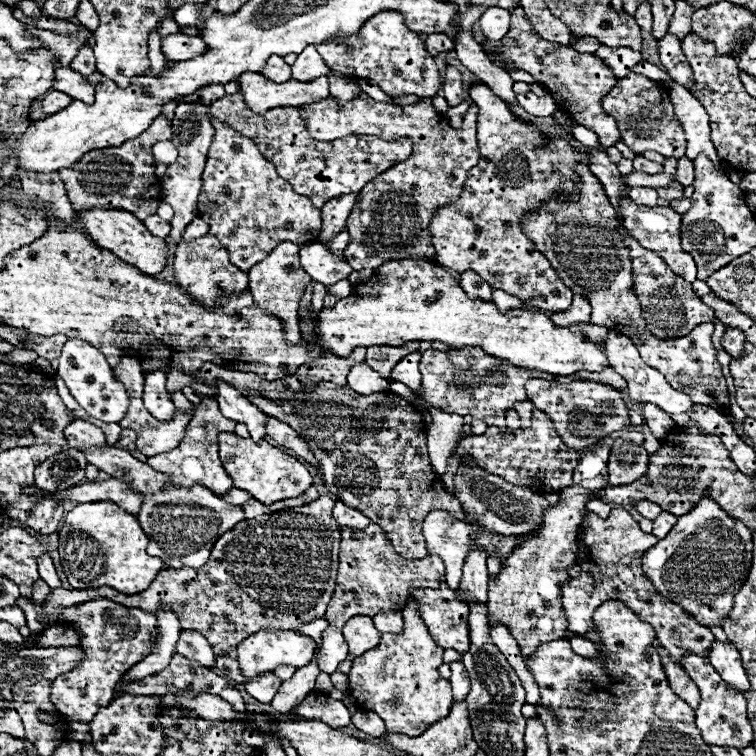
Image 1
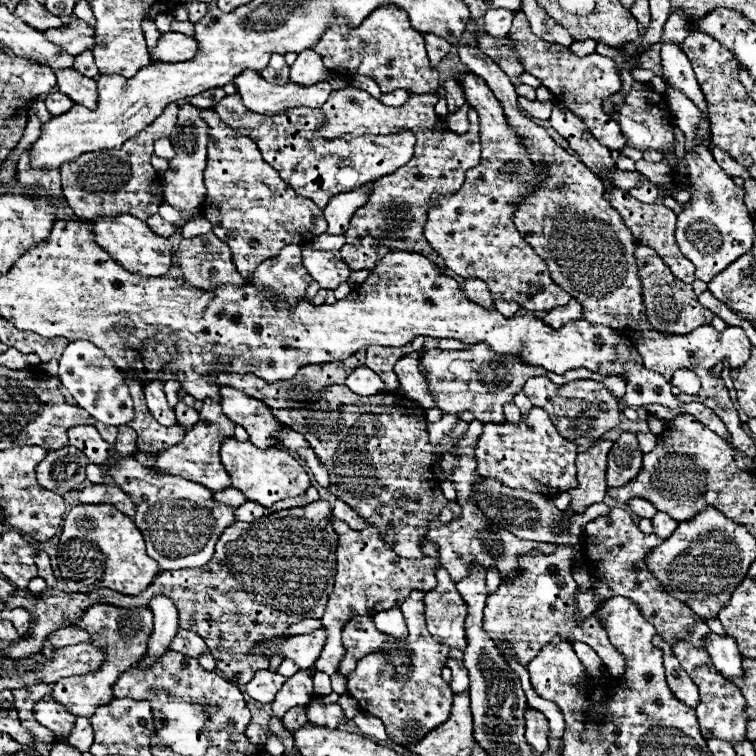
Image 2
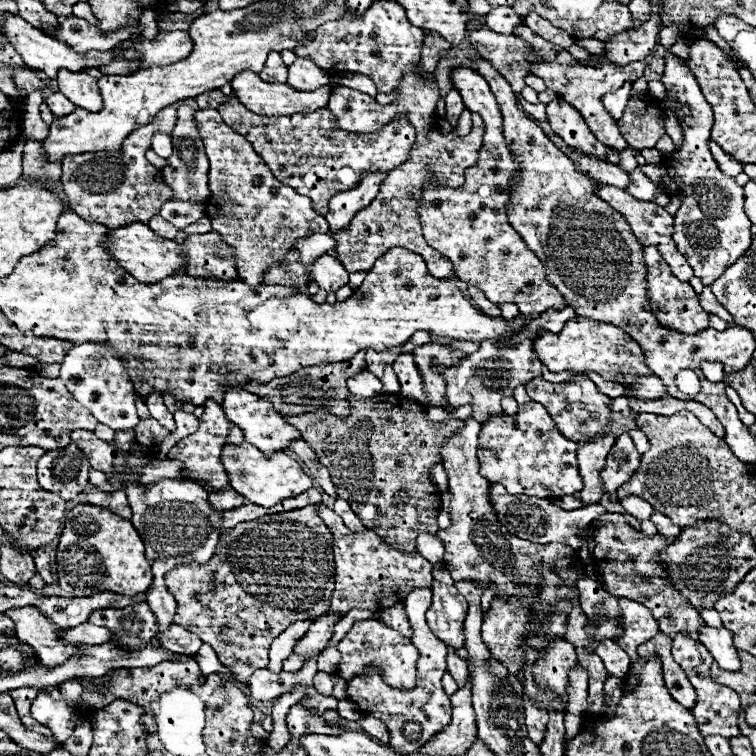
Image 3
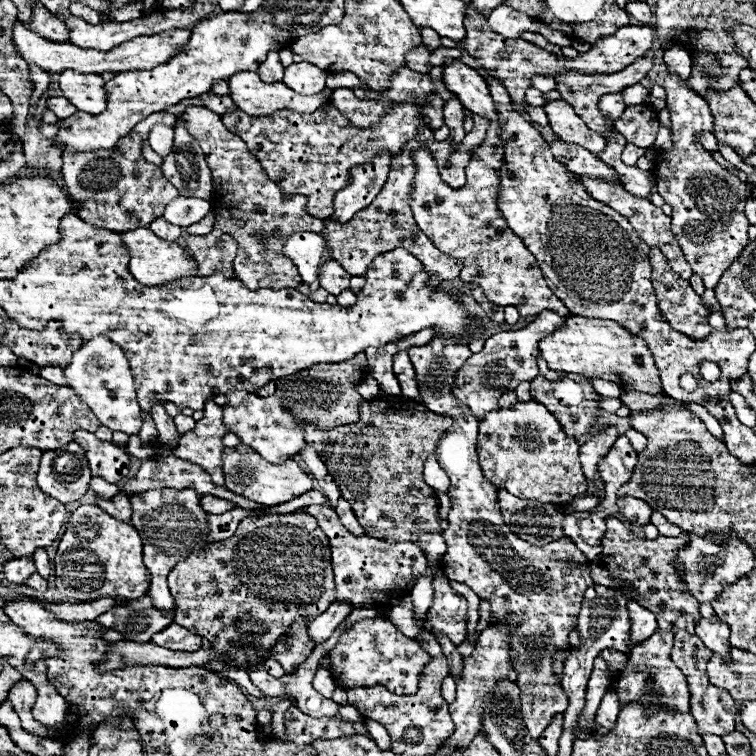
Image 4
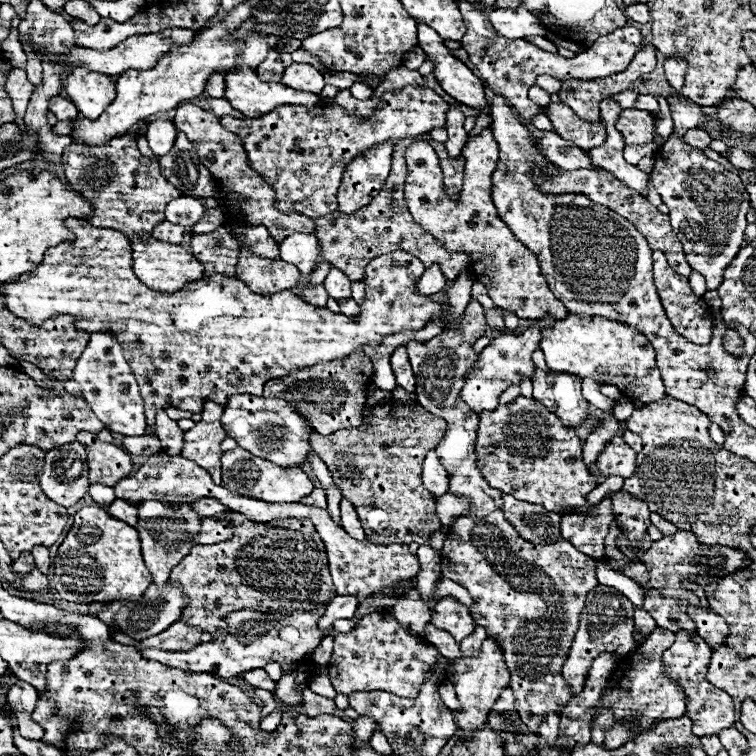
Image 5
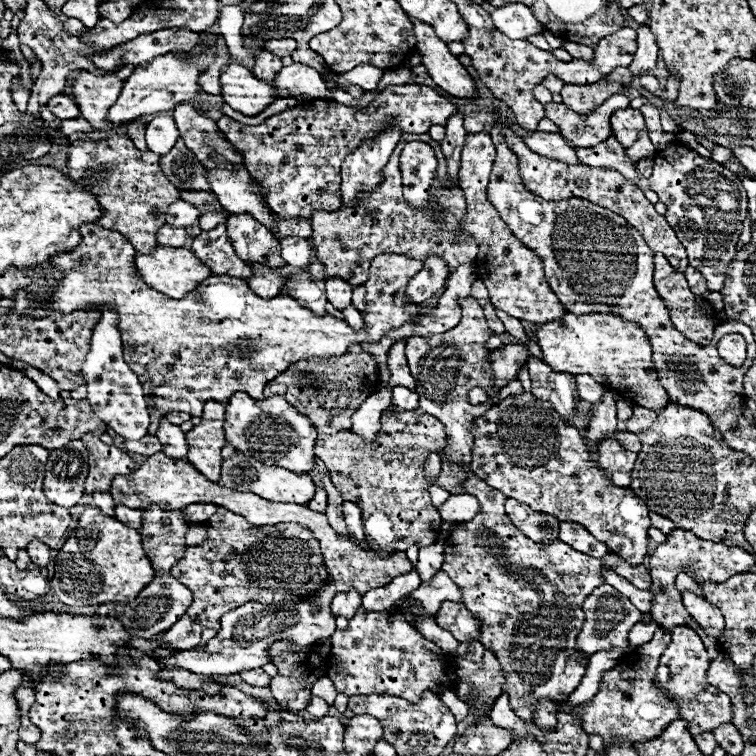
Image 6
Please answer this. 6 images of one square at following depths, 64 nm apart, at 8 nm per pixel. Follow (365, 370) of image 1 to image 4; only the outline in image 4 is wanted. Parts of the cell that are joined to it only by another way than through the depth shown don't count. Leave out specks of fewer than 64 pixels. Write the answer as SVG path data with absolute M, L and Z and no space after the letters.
M366 376L358 384L358 392L362 394L364 400L372 400L372 398L376 398L380 394L380 386L378 386L378 382L372 376Z

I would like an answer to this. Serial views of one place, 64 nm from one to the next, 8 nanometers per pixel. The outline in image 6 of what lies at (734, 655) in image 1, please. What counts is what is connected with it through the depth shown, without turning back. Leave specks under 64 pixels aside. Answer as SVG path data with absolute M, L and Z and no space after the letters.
M690 590L682 592L682 600L686 610L690 612L692 618L696 618L700 622L700 626L704 628L704 632L712 638L718 638L724 630L724 618L718 612L718 608L714 608L704 596L698 596Z

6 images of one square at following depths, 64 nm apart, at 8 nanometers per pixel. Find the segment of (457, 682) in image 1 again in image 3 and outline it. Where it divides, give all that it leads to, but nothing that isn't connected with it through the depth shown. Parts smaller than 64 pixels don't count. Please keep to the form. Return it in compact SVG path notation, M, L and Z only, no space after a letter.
M448 646L448 672L458 682L458 686L464 686L464 682L468 680L468 664L466 664L466 660L458 658L456 650L450 648L450 646Z

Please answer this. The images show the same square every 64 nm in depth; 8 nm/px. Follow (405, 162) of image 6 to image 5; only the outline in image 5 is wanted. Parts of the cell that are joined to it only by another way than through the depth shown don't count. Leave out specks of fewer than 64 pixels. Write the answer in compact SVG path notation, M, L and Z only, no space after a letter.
M486 128L478 136L472 136L462 150L464 156L464 188L460 202L450 200L444 194L439 158L428 142L414 142L406 148L406 184L404 196L408 210L414 220L422 224L432 236L436 236L450 252L468 252L472 278L486 284L492 302L514 312L518 318L542 320L542 316L554 316L562 320L568 310L550 292L536 256L508 230L500 220L490 194L492 194L492 172L498 160L498 144L494 142L492 130Z

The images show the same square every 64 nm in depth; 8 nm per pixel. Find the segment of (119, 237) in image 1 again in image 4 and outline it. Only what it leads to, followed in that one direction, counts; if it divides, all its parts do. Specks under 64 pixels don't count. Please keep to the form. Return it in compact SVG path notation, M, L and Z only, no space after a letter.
M136 228L130 232L122 232L120 236L126 248L130 250L130 272L144 286L162 286L162 284L170 284L174 280L198 274L194 258L182 246L154 236L148 228Z

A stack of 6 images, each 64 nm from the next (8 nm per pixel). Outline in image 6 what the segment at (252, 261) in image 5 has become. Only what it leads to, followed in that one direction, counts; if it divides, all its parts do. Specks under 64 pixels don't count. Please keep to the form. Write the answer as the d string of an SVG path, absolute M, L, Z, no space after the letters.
M252 264L252 276L248 278L248 286L256 296L278 296L280 288L286 284L286 276L266 268L264 264Z

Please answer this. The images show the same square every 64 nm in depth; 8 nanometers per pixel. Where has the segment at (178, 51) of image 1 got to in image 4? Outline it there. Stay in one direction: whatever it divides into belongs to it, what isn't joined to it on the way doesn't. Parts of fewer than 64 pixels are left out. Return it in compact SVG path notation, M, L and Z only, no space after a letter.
M20 20L14 22L12 26L12 40L18 46L20 54L24 56L26 62L38 64L40 68L58 74L64 70L78 70L84 74L104 74L104 72L126 72L126 70L150 70L156 64L162 64L170 60L180 46L184 46L190 40L190 32L176 28L174 32L160 32L158 36L138 36L138 40L126 40L126 44L120 44L118 48L112 48L110 52L94 52L94 50L84 50L74 44L56 44L48 42L46 38L38 36L36 32L30 32Z

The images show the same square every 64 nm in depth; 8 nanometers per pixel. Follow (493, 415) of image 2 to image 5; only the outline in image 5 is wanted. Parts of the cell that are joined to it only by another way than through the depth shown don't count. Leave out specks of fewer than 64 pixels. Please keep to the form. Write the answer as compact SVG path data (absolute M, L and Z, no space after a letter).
M551 316L544 317L544 320L538 320L536 326L528 328L522 334L502 334L500 338L496 338L490 346L486 346L480 352L480 358L476 362L476 366L472 368L464 388L462 388L462 400L474 410L474 412L484 412L490 408L498 406L498 396L512 384L518 384L524 376L532 376L534 374L534 362L532 362L532 352L538 348L540 342L540 332L544 328L548 328L554 324L556 319Z

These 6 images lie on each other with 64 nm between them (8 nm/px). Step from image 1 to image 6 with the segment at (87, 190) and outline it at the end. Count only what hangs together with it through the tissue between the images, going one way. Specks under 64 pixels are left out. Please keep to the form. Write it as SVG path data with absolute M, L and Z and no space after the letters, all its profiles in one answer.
M118 134L102 140L76 142L78 144L68 146L68 176L82 182L82 186L90 190L104 208L104 216L96 224L122 232L126 240L132 242L136 252L154 252L158 246L156 232L162 228L162 224L166 224L166 208L178 200L178 190L160 170L158 154L140 152L134 148L130 138Z

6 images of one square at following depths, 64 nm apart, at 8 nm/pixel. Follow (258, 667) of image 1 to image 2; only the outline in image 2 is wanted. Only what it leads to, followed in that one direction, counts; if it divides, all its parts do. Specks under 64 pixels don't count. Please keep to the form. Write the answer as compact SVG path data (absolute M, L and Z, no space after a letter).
M318 628L312 634L292 636L282 642L278 642L276 638L268 640L264 644L258 644L258 652L264 654L266 658L272 658L272 654L280 654L284 660L294 660L302 670L306 670L320 656L324 642L326 642L326 632L324 628Z

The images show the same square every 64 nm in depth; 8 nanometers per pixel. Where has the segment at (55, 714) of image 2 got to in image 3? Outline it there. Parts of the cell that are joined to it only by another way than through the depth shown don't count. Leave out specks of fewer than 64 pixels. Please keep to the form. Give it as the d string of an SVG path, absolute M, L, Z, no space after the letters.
M42 688L32 704L32 716L46 728L54 732L58 742L64 742L76 728L78 716L74 710L62 702L58 688Z

